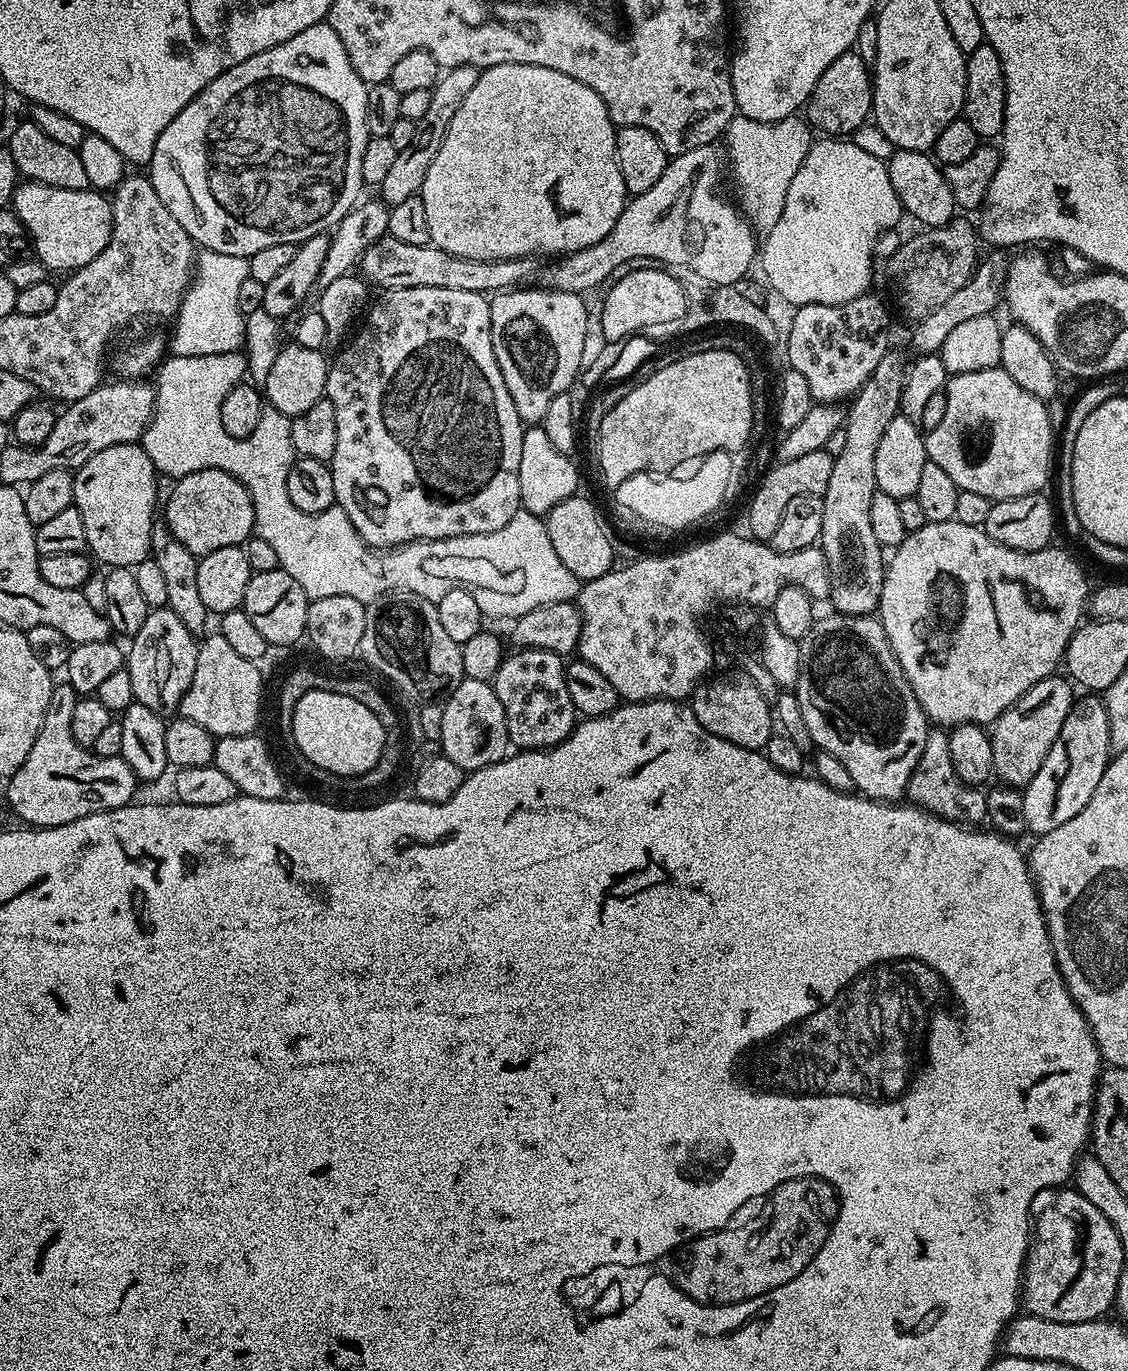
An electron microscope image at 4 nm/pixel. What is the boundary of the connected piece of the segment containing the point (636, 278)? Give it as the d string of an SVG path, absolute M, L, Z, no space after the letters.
M636 266L617 280L614 287L607 289L603 297L602 334L606 334L609 342L624 340L635 332L643 333L651 325L672 325L683 318L687 295L681 281L671 275L675 276L671 271L656 266Z

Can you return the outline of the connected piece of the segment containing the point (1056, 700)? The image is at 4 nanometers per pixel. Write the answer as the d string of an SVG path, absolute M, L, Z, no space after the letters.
M1053 674L1042 678L1042 682L1034 682L1034 686L1014 702L1014 706L1006 709L990 725L994 750L992 770L999 783L1023 790L1030 778L1038 774L1042 762L1046 762L1046 754L1050 754L1050 746L1054 746L1058 734L1062 734L1062 722L1066 722L1066 714L1070 714L1074 703L1073 685L1061 676Z

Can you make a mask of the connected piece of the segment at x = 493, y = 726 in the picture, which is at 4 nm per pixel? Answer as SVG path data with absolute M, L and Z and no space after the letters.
M465 678L443 701L443 706L438 747L446 758L450 758L450 762L458 762L465 773L470 773L497 764L509 755L506 710L502 710L502 702L498 702L495 687L489 681Z

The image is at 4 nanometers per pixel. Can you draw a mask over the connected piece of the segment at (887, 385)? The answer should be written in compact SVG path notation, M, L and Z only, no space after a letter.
M889 349L874 373L860 388L851 401L851 408L847 409L844 417L846 430L846 443L842 454L834 457L834 471L830 473L830 482L822 493L824 497L824 510L822 513L822 534L820 535L819 548L824 552L832 578L832 591L830 604L833 604L837 613L845 616L866 616L875 613L880 607L880 595L884 585L884 569L886 567L886 552L881 548L878 538L874 538L874 530L870 526L870 498L877 492L876 479L874 478L874 458L878 451L878 442L885 432L886 426L896 415L899 415L902 386L906 359L896 351Z

